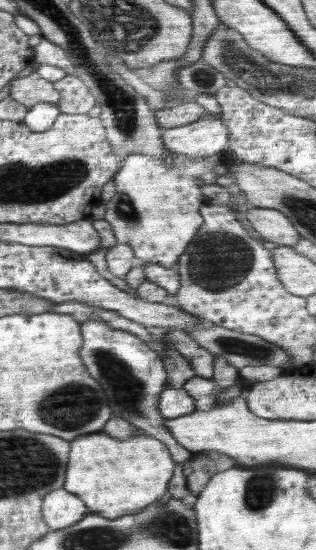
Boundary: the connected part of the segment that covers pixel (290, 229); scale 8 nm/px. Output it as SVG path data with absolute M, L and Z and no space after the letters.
M248 206L243 215L264 240L285 247L295 247L299 242L300 234L291 221L278 210Z

